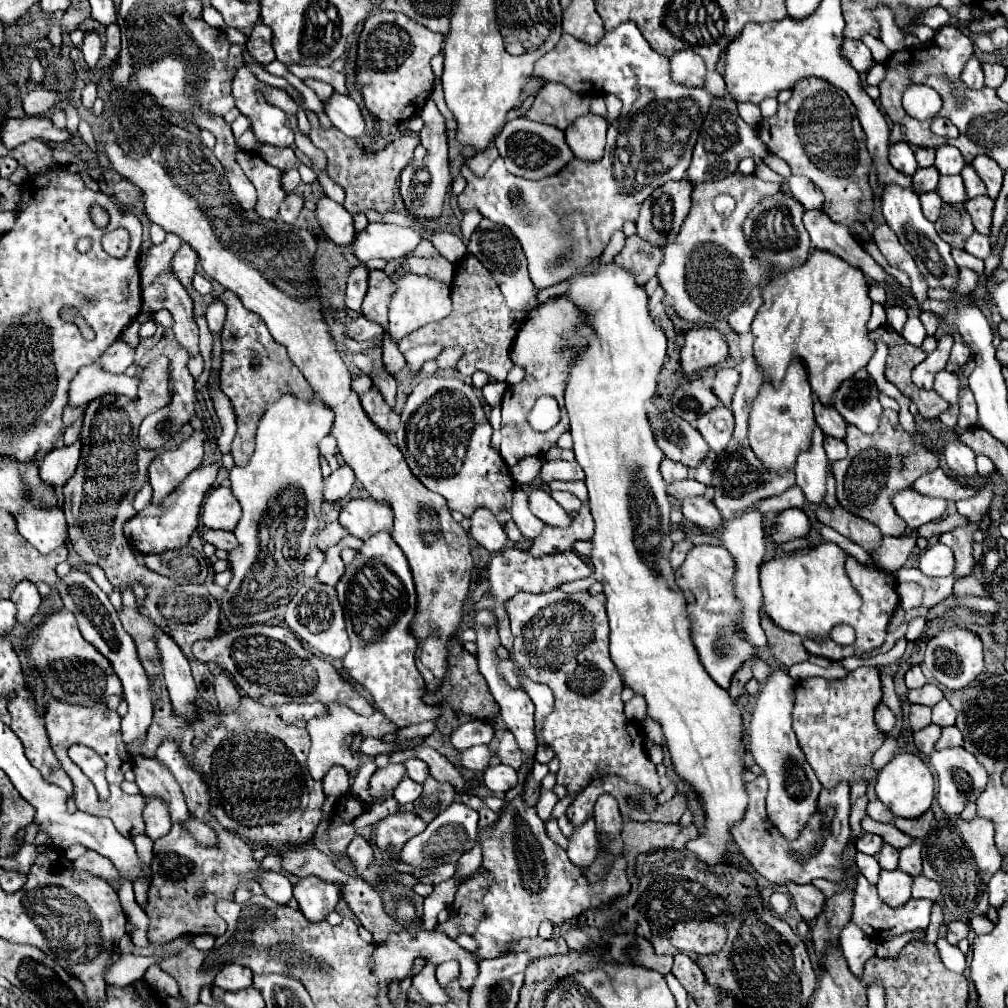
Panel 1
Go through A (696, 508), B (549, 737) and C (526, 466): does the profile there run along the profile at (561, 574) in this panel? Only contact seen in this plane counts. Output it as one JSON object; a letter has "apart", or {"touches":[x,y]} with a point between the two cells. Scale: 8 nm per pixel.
{"A":"apart","B":{"touches":[527,592]},"C":"apart"}

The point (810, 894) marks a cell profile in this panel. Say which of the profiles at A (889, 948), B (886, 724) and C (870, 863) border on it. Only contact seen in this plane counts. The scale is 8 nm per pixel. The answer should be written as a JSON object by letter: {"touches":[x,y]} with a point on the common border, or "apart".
{"A":"apart","B":"apart","C":"apart"}

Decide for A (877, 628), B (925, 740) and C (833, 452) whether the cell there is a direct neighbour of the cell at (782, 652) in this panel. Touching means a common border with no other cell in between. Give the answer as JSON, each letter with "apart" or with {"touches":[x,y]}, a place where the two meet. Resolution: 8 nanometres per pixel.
{"A":{"touches":[788,631]},"B":"apart","C":"apart"}

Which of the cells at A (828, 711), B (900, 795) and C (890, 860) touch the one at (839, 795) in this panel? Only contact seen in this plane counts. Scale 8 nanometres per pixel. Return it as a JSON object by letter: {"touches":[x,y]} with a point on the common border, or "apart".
{"A":{"touches":[836,785]},"B":"apart","C":"apart"}

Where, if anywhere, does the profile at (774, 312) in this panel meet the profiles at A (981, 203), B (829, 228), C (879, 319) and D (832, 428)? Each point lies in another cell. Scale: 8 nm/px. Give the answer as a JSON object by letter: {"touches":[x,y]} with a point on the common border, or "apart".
{"A":"apart","B":{"touches":[842,259]},"C":{"touches":[869,317]},"D":{"touches":[821,401]}}

